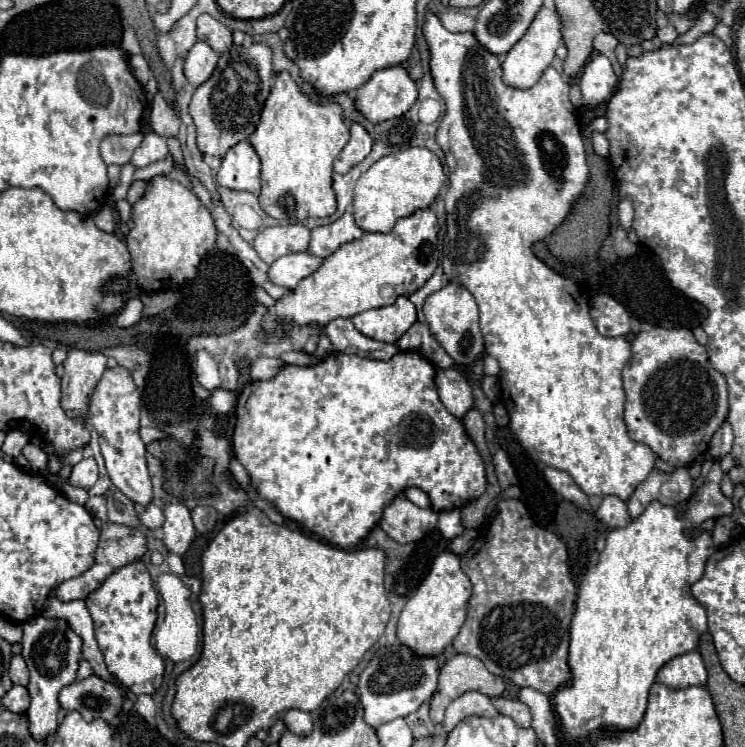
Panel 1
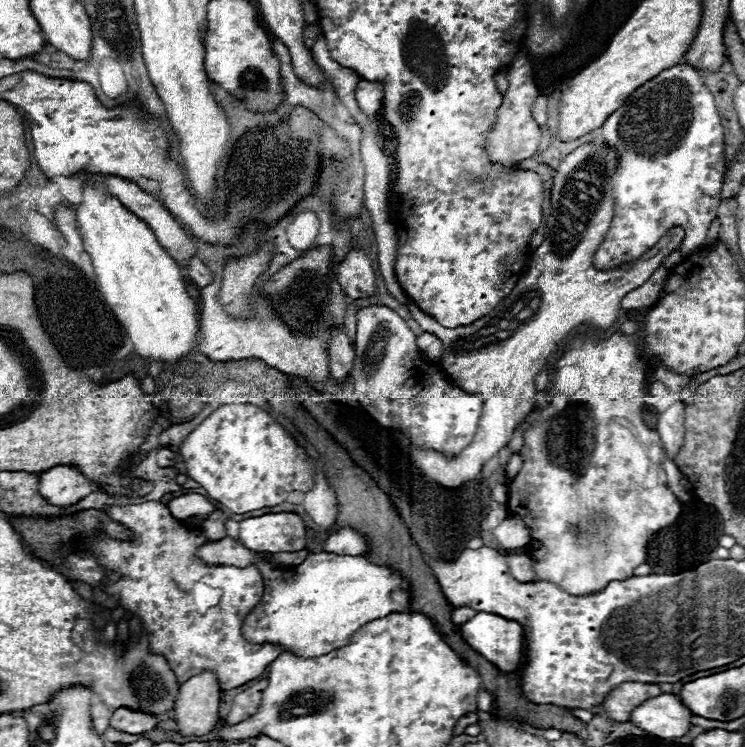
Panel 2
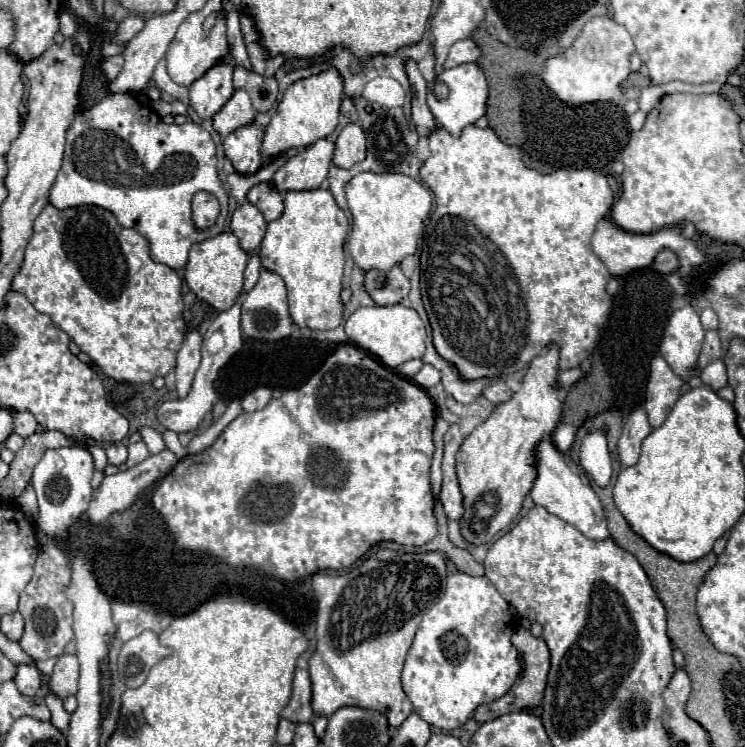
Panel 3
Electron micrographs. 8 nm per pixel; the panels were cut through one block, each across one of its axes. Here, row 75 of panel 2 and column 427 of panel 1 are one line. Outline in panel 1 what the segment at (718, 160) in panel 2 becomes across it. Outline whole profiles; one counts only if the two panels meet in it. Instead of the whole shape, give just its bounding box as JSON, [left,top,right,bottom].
[360,644,444,728]

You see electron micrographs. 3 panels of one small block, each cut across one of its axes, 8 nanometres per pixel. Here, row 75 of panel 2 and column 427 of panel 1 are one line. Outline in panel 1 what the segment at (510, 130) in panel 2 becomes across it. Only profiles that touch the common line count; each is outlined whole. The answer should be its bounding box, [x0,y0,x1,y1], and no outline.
[380,498,438,544]

